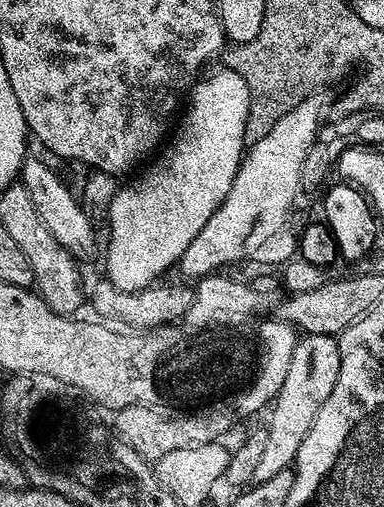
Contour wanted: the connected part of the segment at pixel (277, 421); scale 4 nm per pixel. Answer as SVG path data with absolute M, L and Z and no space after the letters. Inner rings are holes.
M302 334L295 345L295 353L291 353L291 365L287 369L287 377L283 380L283 389L279 389L276 399L268 412L269 424L264 428L267 433L267 445L255 469L253 483L265 483L271 477L288 472L294 466L299 445L311 429L319 409L331 391L335 389L335 381L339 381L339 345L331 335Z

